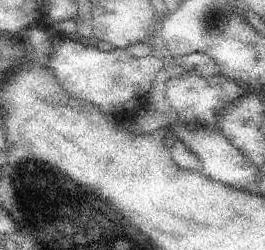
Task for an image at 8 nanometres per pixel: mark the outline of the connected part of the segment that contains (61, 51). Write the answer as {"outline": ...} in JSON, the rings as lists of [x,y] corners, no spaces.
{"outline":[[[63,35],[55,45],[49,67],[62,85],[66,97],[90,101],[119,122],[133,126],[140,111],[149,103],[153,81],[163,75],[166,66],[155,55],[134,57],[123,48],[103,51],[97,46],[83,45],[75,36]]]}

